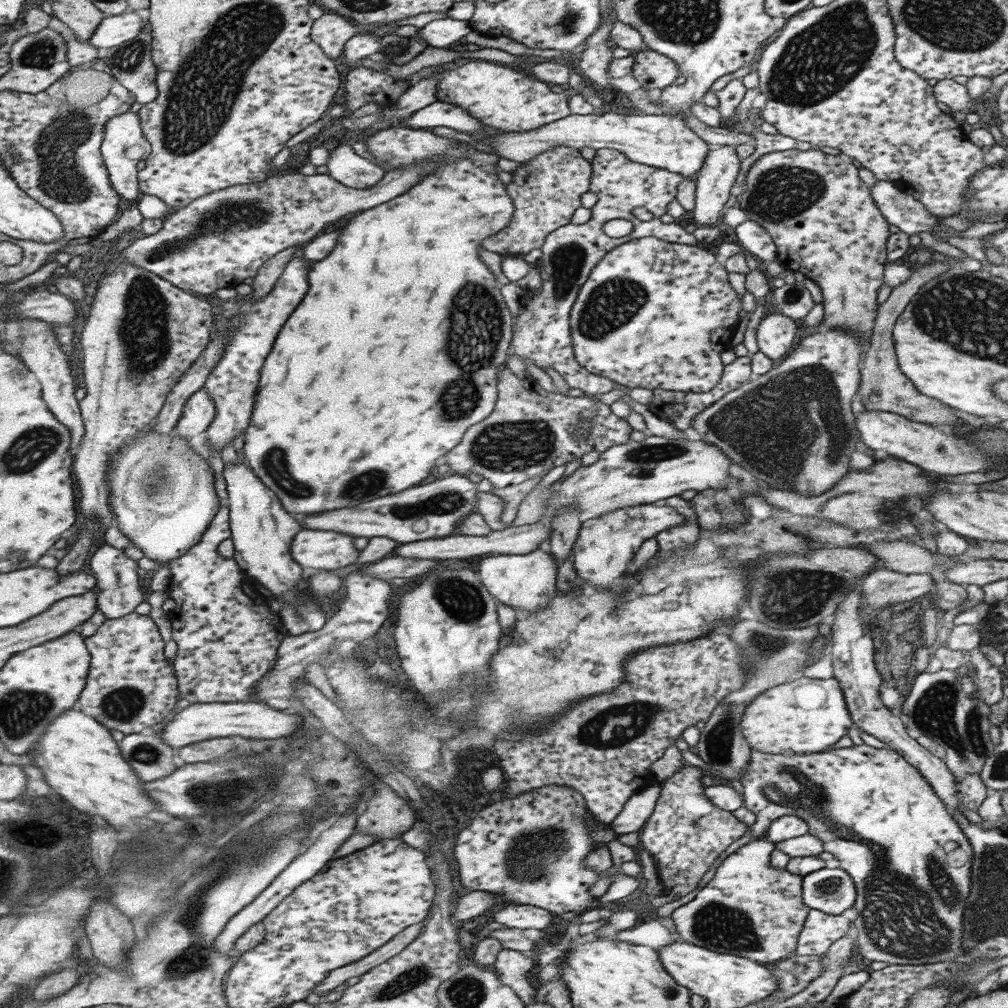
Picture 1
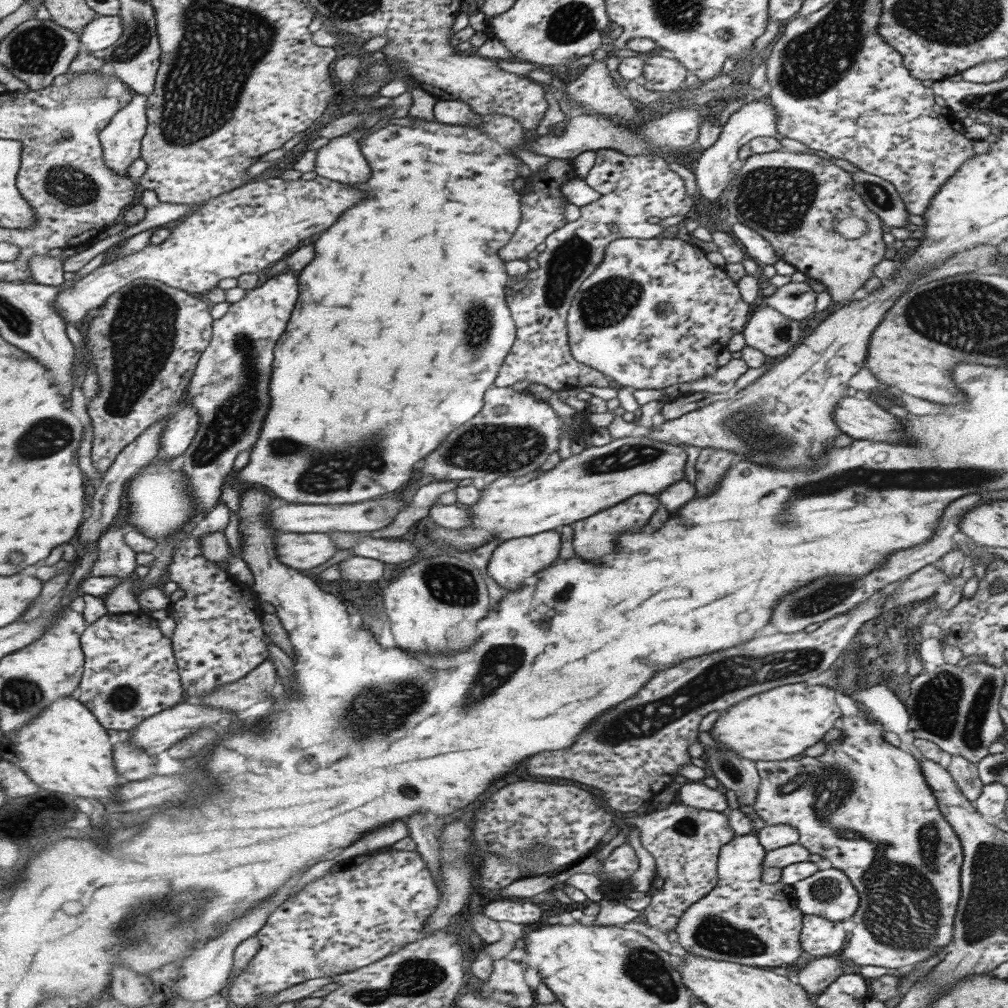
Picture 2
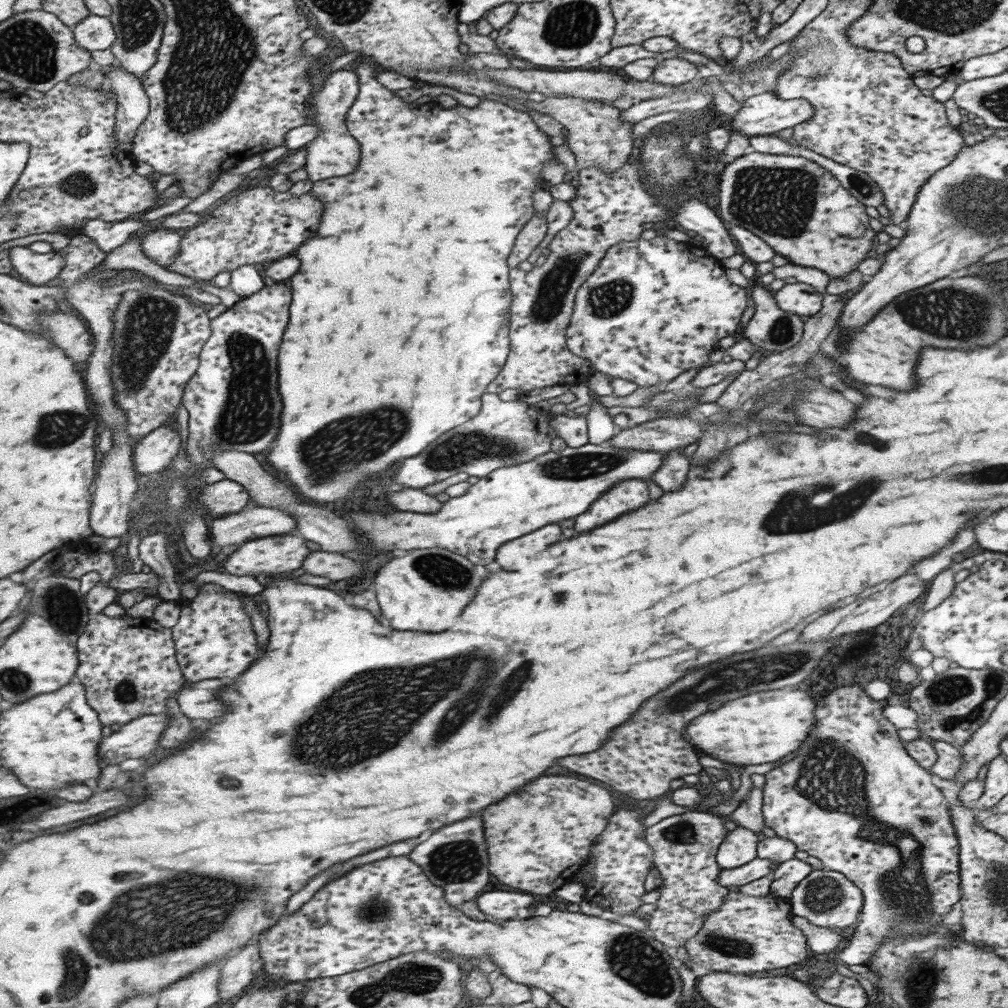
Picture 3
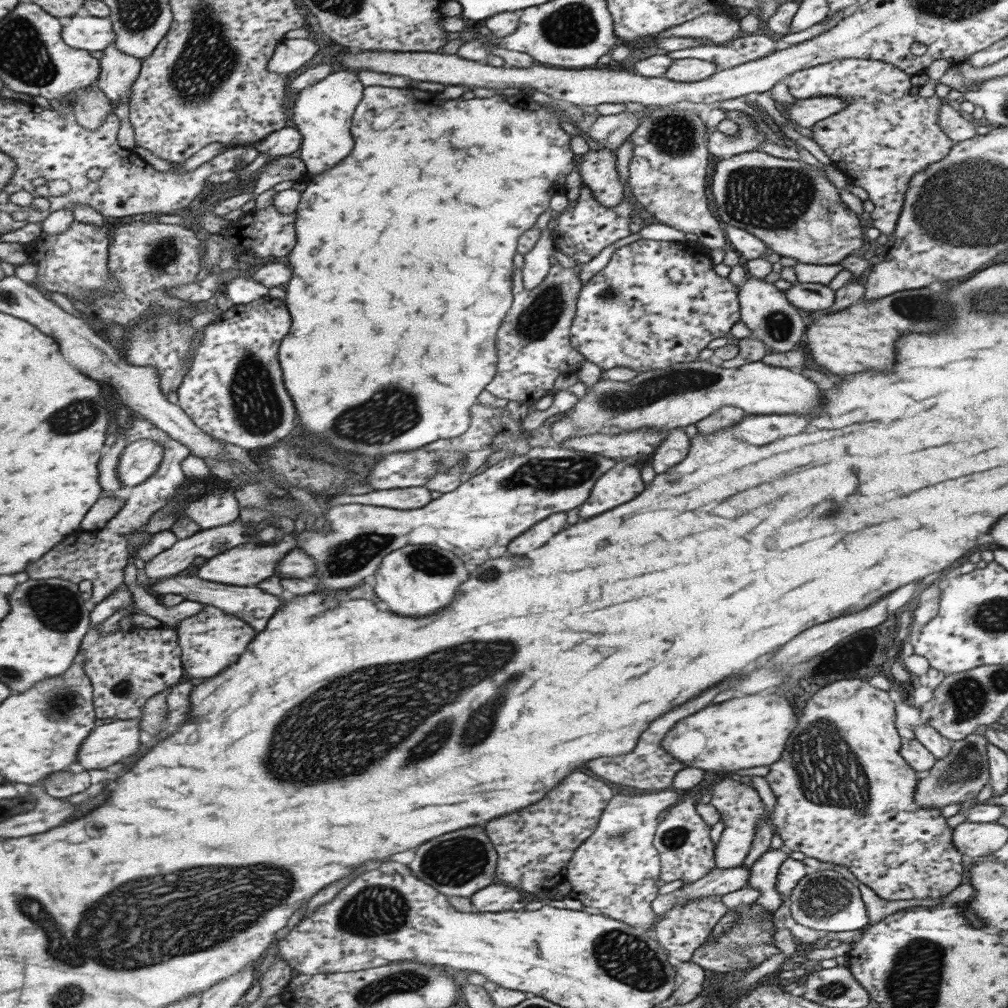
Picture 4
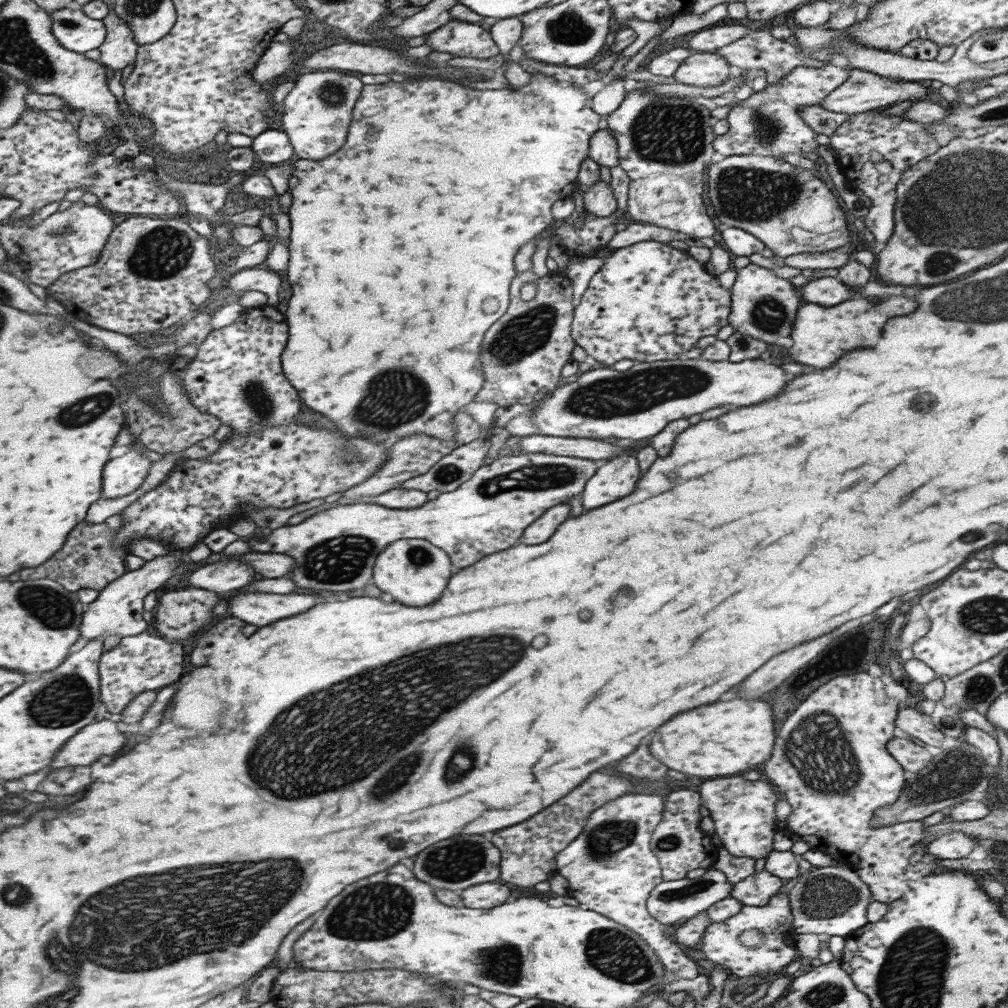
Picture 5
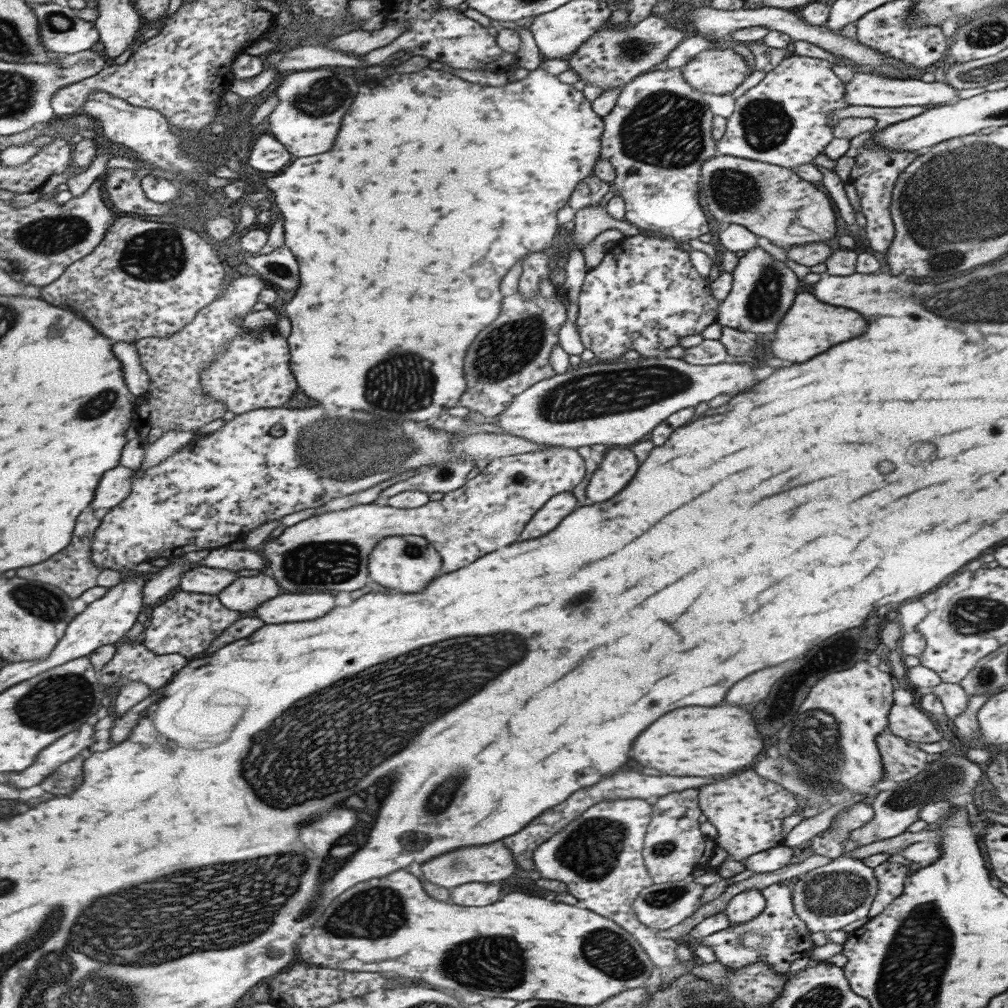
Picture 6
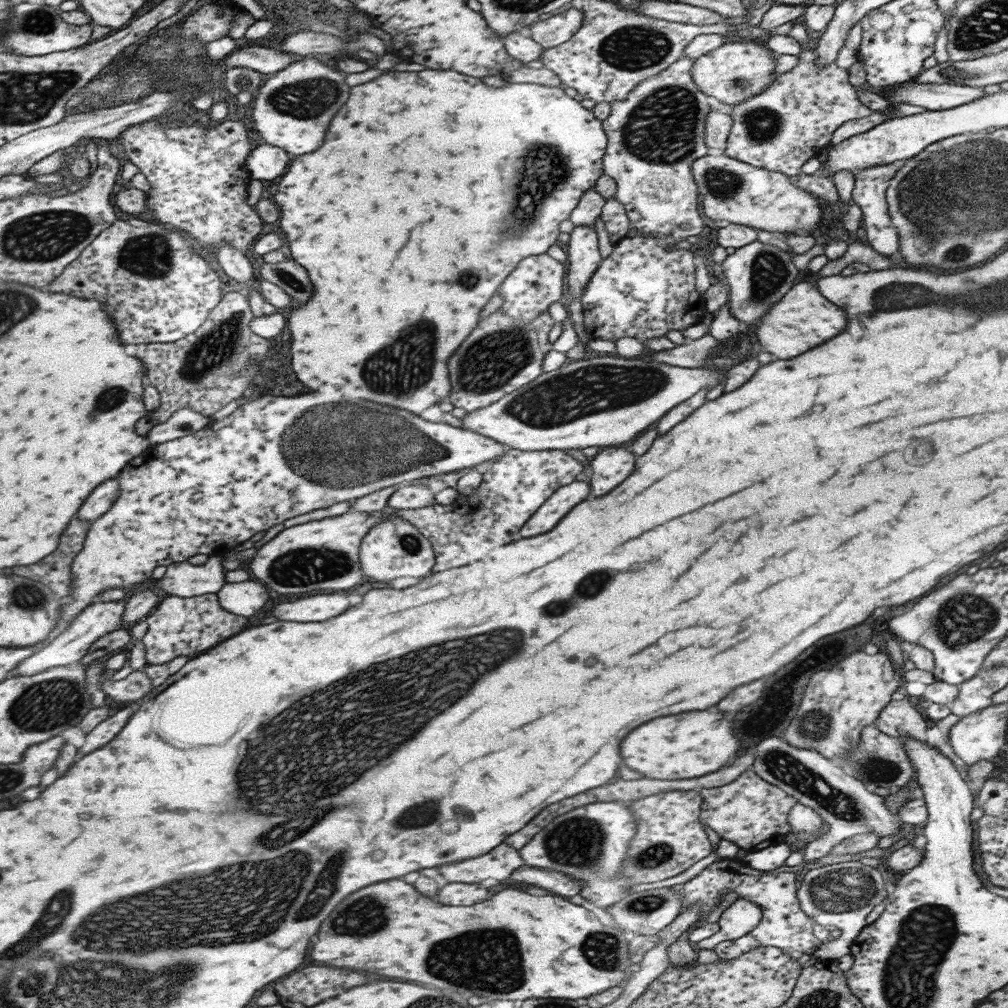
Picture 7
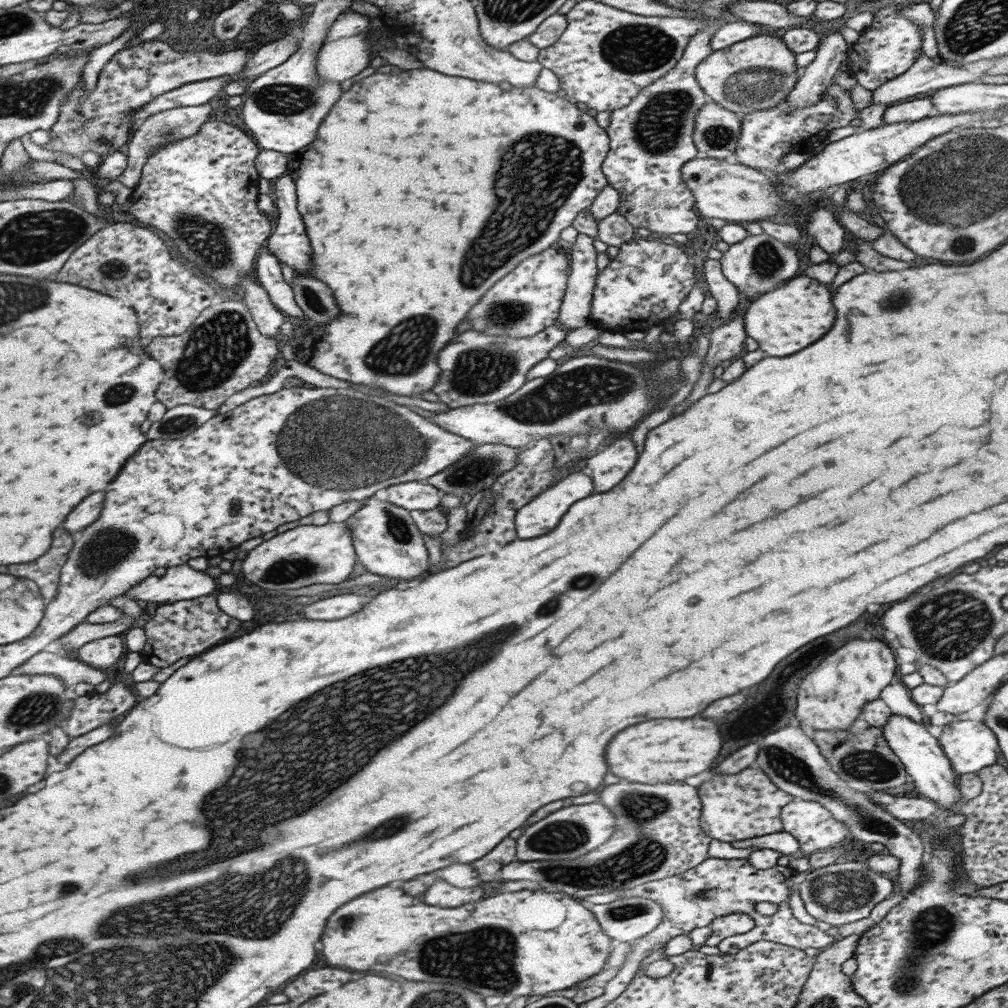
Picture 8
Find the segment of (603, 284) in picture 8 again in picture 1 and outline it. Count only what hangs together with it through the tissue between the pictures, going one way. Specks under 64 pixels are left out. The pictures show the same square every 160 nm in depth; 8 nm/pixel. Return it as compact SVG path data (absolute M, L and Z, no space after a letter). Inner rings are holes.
M645 237L631 239L613 250L609 250L603 259L596 262L596 265L587 275L585 282L579 287L575 300L573 301L568 323L570 326L570 339L574 359L579 366L588 370L593 375L608 378L621 386L630 388L644 388L652 391L653 389L663 389L675 392L698 393L711 390L720 379L723 365L719 360L719 353L729 350L731 346L731 336L735 326L739 321L737 312L741 310L740 298L731 288L727 278L728 273L722 265L722 260L702 245L682 245L677 243L663 242L655 237Z

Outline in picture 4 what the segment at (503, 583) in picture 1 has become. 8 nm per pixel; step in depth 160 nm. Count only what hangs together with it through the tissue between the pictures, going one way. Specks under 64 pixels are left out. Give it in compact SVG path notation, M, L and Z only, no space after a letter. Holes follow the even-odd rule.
M565 514L547 516L543 522L537 522L537 524L530 526L525 532L519 534L517 538L513 538L511 542L508 542L506 546L507 552L523 556L527 550L543 546L563 526L565 526Z

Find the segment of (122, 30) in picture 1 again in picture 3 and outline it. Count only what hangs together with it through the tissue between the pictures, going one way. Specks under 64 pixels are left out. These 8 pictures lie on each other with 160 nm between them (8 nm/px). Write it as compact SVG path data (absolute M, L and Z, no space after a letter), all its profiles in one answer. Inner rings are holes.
M92 15L73 26L78 46L95 52L105 50L117 40L114 27L107 17Z

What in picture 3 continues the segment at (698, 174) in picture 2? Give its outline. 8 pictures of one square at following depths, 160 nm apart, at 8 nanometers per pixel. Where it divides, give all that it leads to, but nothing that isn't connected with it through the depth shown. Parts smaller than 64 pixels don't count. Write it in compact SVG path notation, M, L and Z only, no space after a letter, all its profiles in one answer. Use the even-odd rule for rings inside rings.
M768 91L746 98L735 117L730 118L728 128L747 138L771 135L805 122L811 115L813 110L807 100L795 97L783 100Z

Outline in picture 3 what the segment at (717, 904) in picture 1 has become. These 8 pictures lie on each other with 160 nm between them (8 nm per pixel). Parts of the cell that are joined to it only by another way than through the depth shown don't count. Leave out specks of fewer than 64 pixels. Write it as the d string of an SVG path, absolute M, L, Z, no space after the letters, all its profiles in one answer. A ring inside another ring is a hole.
M743 827L730 830L716 850L716 863L720 869L741 866L756 857L756 842L759 840L754 832ZM736 889L723 897L715 910L702 917L702 927L683 945L691 964L700 971L750 975L786 968L807 956L806 938L790 921L787 898L768 893L764 897L738 896Z

